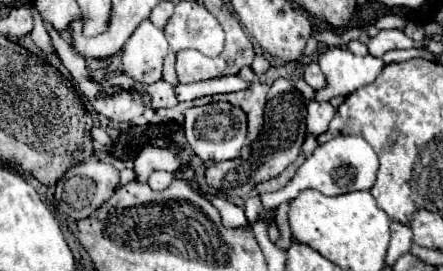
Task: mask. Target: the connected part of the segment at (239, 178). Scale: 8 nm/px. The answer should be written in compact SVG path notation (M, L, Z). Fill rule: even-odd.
M277 78L267 94L267 106L265 106L265 124L255 144L243 148L243 156L227 162L215 162L205 170L205 180L211 188L217 190L223 198L245 198L249 196L259 182L271 180L279 176L291 162L295 162L301 144L307 136L305 128L305 112L307 100L303 94L293 86L291 80Z

